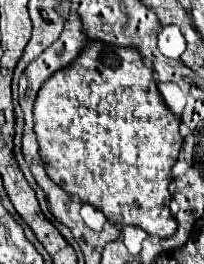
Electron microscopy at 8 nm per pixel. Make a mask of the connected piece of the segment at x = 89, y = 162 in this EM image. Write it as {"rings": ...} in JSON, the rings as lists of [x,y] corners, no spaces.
{"rings":[[[97,41],[87,43],[73,63],[55,71],[41,85],[33,115],[43,165],[61,189],[103,211],[117,227],[135,225],[161,239],[177,231],[177,221],[169,211],[171,193],[167,187],[173,181],[171,167],[183,145],[183,137],[179,135],[181,121],[167,109],[151,69],[145,67],[143,57],[133,47],[115,47]]]}

